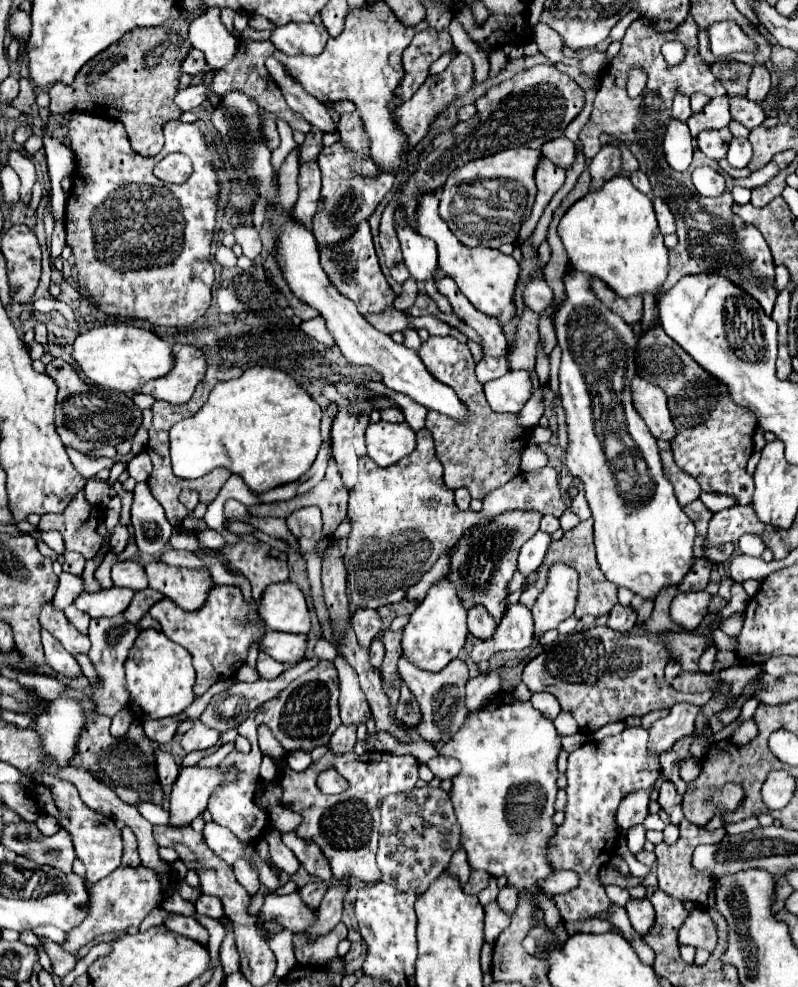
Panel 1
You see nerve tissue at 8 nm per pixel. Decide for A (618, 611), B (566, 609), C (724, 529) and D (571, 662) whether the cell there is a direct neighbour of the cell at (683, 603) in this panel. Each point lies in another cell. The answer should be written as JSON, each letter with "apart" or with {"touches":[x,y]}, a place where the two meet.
{"A":"apart","B":"apart","C":"apart","D":{"touches":[669,614]}}

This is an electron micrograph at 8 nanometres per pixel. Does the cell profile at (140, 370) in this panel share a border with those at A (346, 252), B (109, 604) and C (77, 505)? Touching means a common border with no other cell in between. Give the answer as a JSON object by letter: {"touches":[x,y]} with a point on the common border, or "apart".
{"A":"apart","B":"apart","C":"apart"}

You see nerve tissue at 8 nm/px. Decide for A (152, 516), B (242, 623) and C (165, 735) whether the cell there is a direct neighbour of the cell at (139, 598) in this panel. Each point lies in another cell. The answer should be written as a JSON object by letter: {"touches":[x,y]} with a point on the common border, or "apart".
{"A":"apart","B":{"touches":[154,603]},"C":"apart"}

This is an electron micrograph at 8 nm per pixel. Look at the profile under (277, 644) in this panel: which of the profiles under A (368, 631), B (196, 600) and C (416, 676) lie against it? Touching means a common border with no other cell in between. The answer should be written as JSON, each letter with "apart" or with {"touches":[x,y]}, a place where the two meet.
{"A":"apart","B":"apart","C":"apart"}

